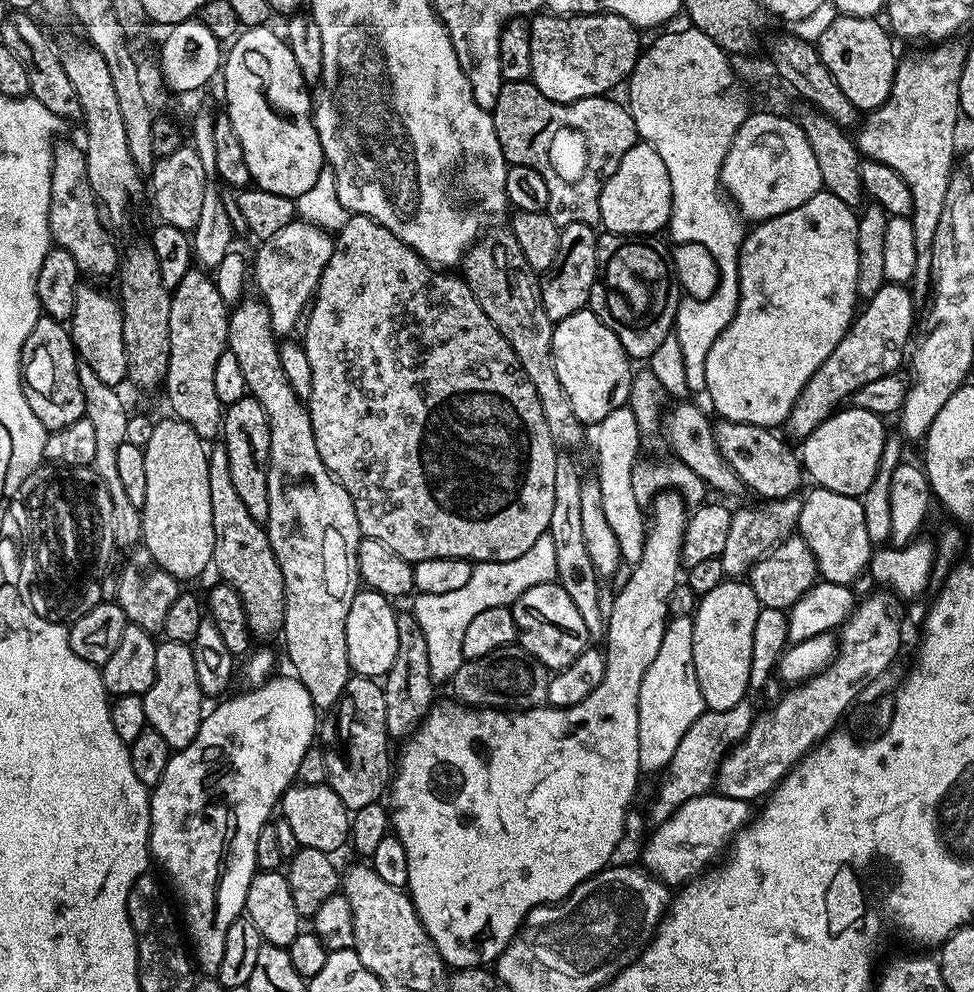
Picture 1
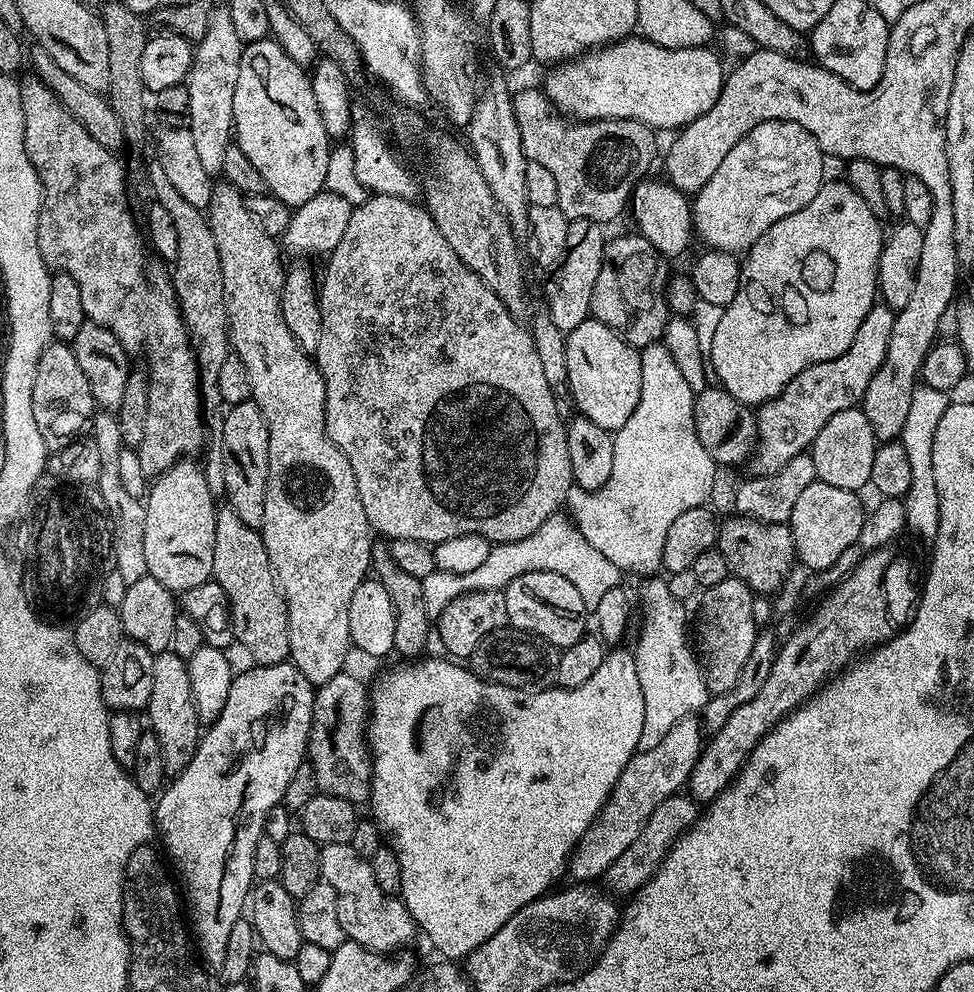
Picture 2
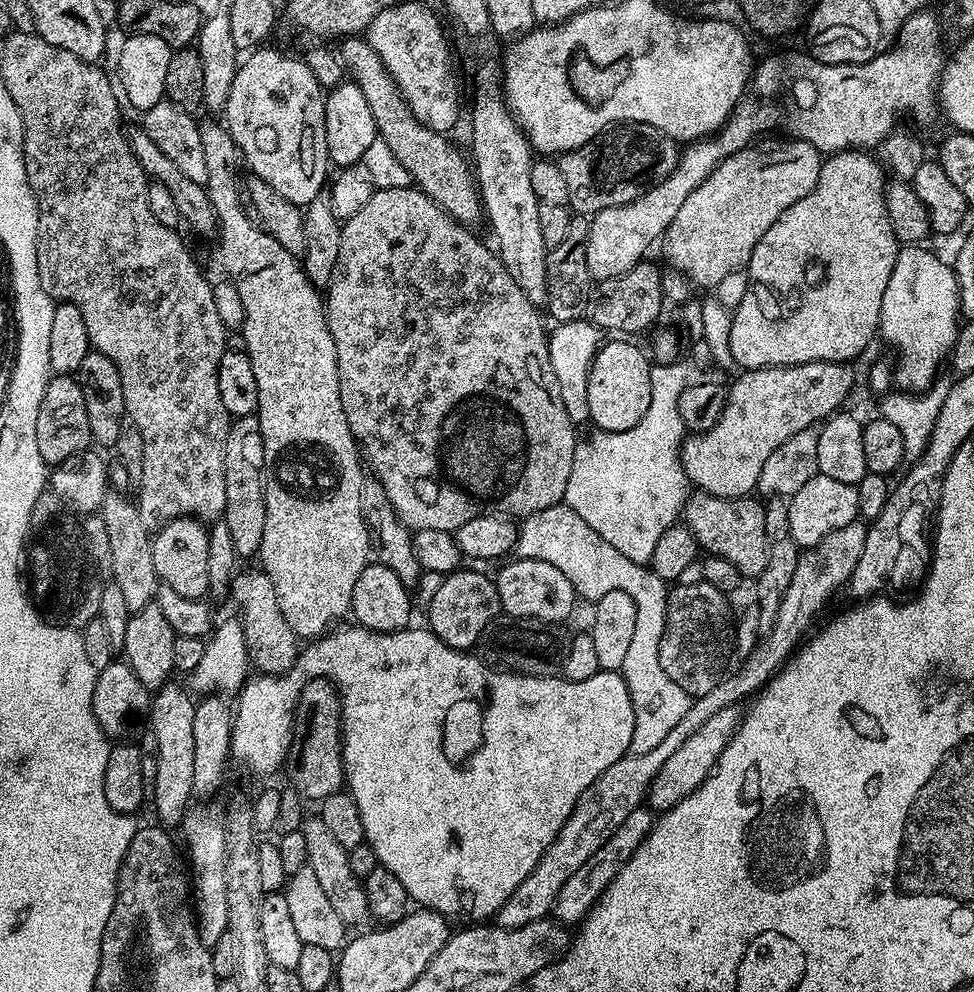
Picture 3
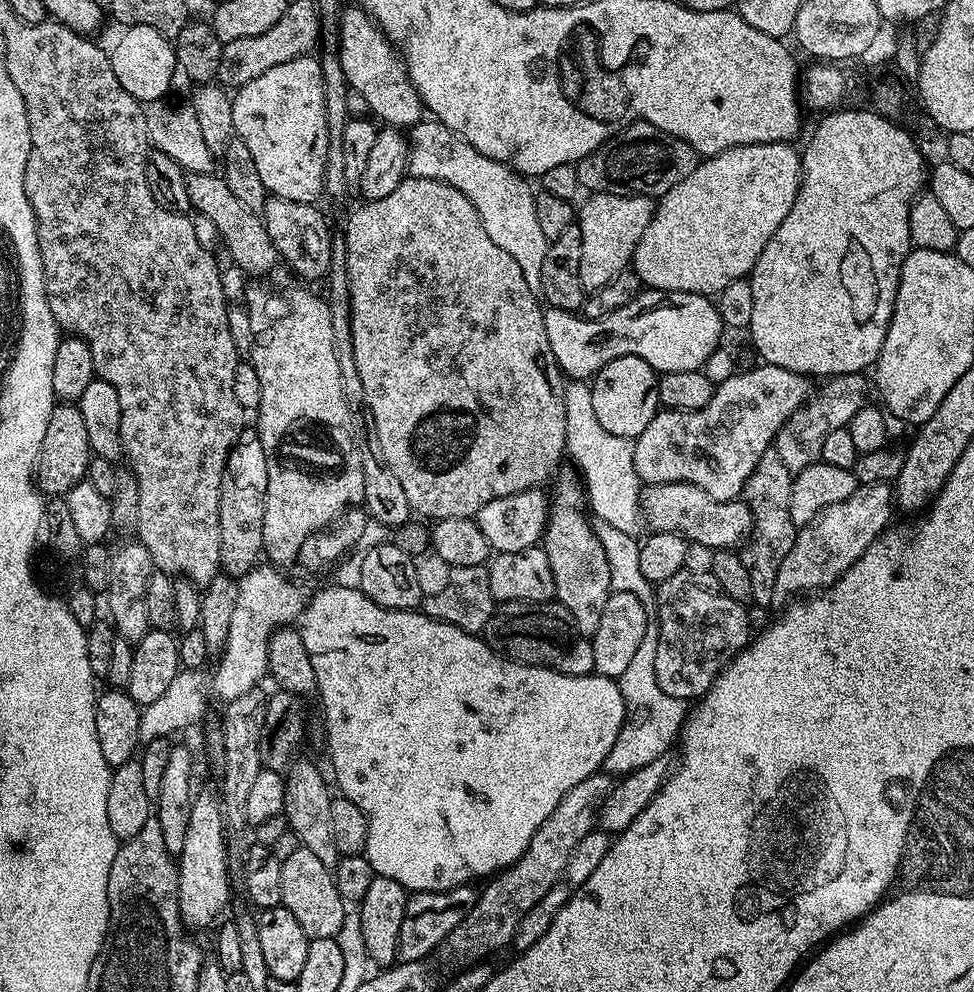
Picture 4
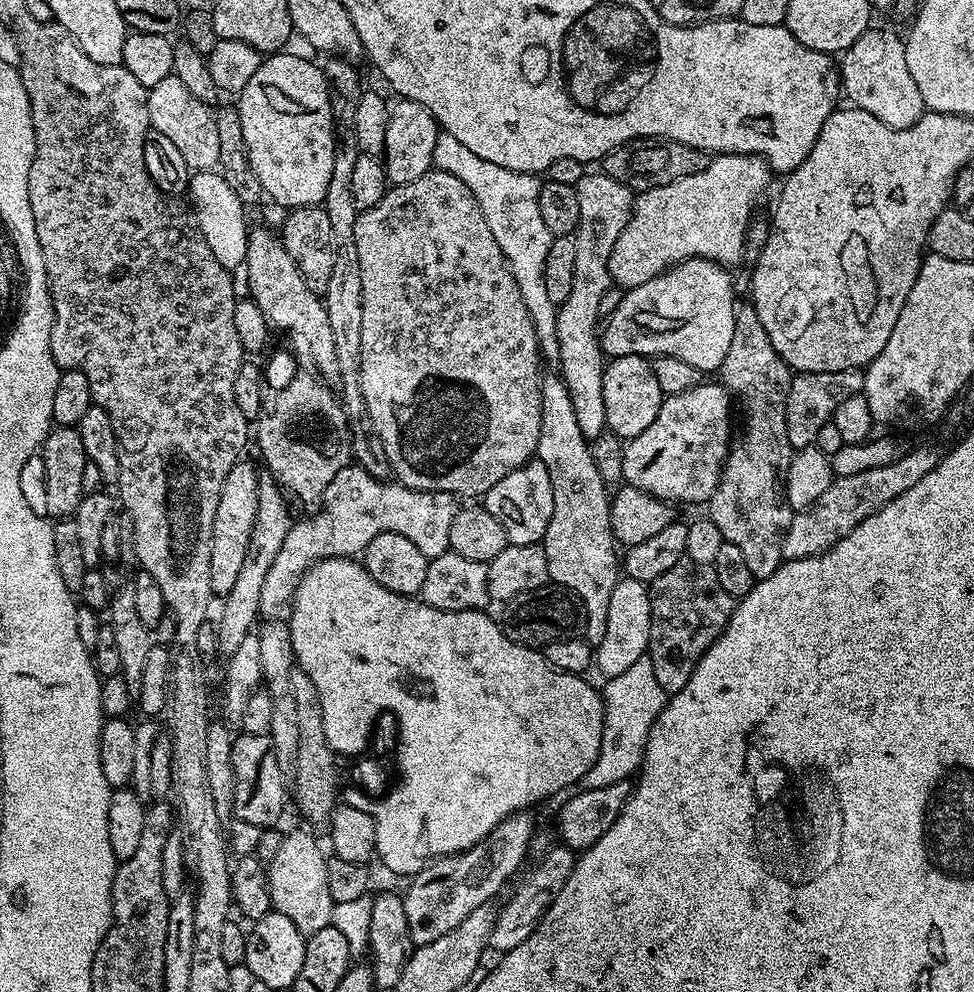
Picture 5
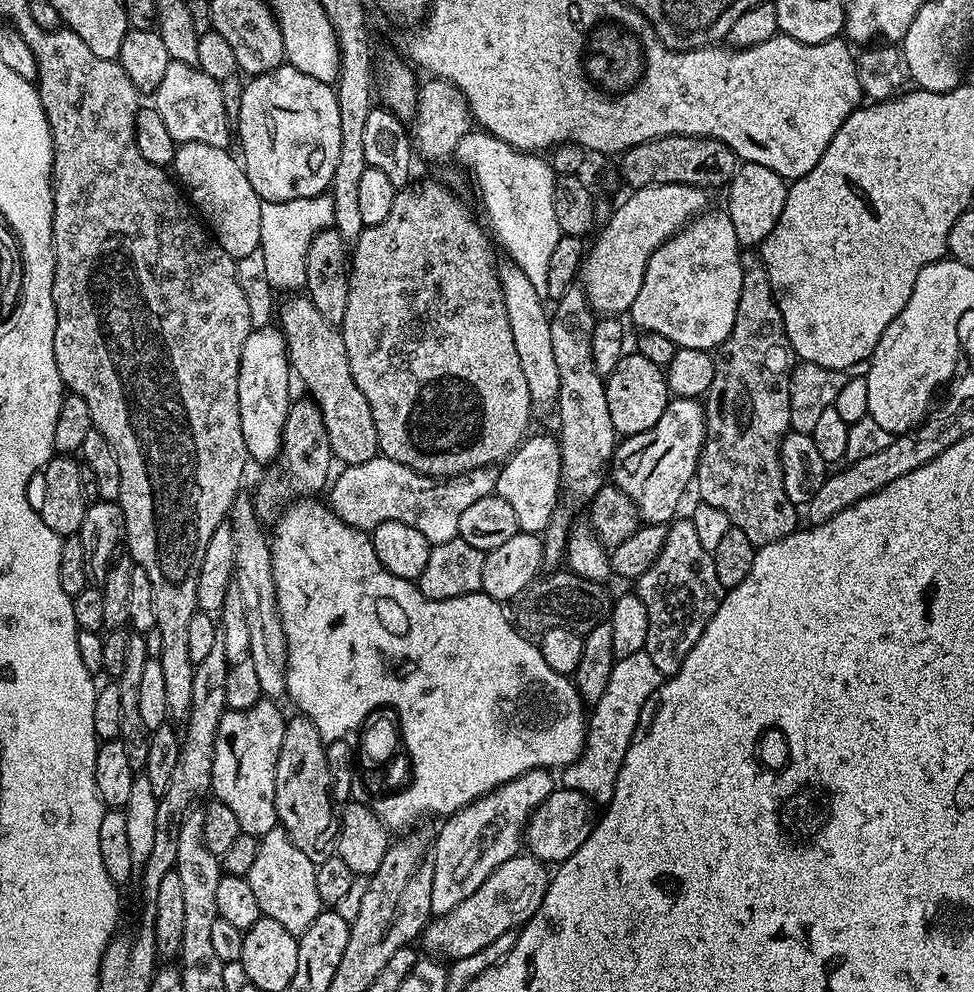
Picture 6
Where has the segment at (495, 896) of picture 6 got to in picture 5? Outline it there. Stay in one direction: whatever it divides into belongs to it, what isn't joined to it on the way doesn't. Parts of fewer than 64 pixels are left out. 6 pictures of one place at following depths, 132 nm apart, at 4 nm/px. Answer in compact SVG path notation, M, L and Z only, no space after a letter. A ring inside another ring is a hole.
M567 846L559 847L549 847L543 853L544 861L533 866L532 873L525 878L524 884L517 886L516 893L505 902L500 916L498 912L495 917L488 942L500 953L508 952L514 946L519 946L521 942L526 942L526 938L530 938L530 934L546 914L546 910L554 902L554 898L558 898L558 890L562 890L562 886L566 886L566 878L570 878L570 870L574 870L578 856L573 849Z

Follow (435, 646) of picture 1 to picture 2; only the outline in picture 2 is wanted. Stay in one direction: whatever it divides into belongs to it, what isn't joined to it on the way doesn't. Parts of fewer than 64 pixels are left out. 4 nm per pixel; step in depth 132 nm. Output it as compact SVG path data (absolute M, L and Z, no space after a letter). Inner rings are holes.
M557 514L546 518L534 534L526 538L518 538L518 542L506 542L492 547L486 562L470 574L450 574L449 572L434 571L424 579L424 593L426 594L426 610L429 617L439 616L441 610L454 598L458 598L467 592L481 592L482 590L502 590L518 574L530 574L534 570L546 570L554 574L562 574L562 578L575 580L577 588L585 598L597 598L606 594L611 588L621 583L622 573L610 558L598 554L586 538L577 530L575 524L567 515ZM576 568L580 568L580 576L576 574Z

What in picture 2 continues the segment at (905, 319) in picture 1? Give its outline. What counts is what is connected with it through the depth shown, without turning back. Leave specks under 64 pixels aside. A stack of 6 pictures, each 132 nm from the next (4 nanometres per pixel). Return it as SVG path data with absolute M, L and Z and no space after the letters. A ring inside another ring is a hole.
M873 304L870 314L862 318L862 326L858 326L858 334L854 334L854 342L850 342L846 354L808 365L775 398L759 405L756 417L758 443L750 460L752 476L777 472L790 462L790 458L808 452L818 438L818 430L822 430L834 414L857 407L863 401L870 378L878 374L878 366L882 366L886 358L886 346L890 346L890 330L894 330L895 317L896 312L887 304Z

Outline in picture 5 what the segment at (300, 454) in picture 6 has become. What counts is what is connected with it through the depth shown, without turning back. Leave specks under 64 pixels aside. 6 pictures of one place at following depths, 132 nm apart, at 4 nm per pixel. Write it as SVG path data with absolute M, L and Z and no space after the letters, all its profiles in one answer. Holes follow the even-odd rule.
M268 474L261 475L259 479L258 514L254 514L254 526L250 530L250 547L246 550L246 559L242 561L242 570L230 594L223 597L224 609L221 610L220 620L216 624L218 653L224 658L232 656L234 650L238 650L242 638L253 635L257 627L256 616L261 615L260 599L262 582L266 582L266 570L270 570L274 558L278 558L278 550L282 550L282 542L286 542L286 534L294 523L294 515L292 516L287 502L284 501L286 496L281 486Z

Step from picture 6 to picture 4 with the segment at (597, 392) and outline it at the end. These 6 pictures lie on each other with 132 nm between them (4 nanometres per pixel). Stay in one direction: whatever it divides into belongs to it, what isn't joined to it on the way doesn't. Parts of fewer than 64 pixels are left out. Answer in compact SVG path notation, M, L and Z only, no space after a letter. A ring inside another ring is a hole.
M594 192L587 198L589 200L578 208L578 223L582 230L582 262L578 274L584 289L593 293L629 271L634 250L652 221L654 200L651 196L619 196L609 192Z

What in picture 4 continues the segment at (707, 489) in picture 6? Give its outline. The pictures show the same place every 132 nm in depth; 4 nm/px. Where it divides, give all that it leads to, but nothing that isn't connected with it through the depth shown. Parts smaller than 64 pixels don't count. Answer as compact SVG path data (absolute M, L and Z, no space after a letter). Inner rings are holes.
M769 450L762 454L758 466L754 466L754 474L750 474L742 493L742 499L752 515L752 535L742 555L746 571L750 573L753 605L773 603L772 591L774 582L778 582L782 558L786 558L786 554L790 554L790 546L794 546L798 525L790 518L793 475L790 470L786 470L786 466L782 466L782 458L778 458L776 451Z

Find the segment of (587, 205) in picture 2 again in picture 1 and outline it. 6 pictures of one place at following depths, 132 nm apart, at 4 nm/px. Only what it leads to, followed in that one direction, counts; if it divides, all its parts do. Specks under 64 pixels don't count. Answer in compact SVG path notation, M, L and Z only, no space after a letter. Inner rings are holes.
M509 80L500 88L498 102L492 109L494 130L502 146L502 154L509 165L530 166L546 178L546 190L550 190L548 217L561 226L566 224L595 225L600 219L599 195L603 184L617 170L622 156L638 141L634 118L627 107L607 95L591 96L569 104L546 98L528 80Z

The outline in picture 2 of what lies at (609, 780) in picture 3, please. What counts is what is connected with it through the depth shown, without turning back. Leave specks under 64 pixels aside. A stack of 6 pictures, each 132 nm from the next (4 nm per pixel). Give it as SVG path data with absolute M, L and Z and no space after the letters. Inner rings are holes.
M699 715L687 716L670 726L666 738L658 742L658 746L650 746L645 752L637 751L630 758L626 770L616 779L608 801L596 815L596 821L589 826L586 834L577 842L568 860L567 879L572 882L588 882L603 874L611 864L629 847L630 842L638 836L646 826L650 814L666 802L666 798L677 795L687 785L690 774L700 757L700 750L706 743L706 733Z

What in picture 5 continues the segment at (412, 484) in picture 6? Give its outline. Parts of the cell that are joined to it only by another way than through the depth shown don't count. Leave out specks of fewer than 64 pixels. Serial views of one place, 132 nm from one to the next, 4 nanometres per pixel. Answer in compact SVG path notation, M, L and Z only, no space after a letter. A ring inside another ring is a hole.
M347 466L342 470L338 471L338 474L334 475L334 480L330 482L324 490L322 490L319 499L315 501L313 510L309 516L304 516L293 523L292 529L286 534L286 542L282 542L282 550L278 550L278 558L274 558L274 562L270 565L270 570L266 570L266 582L262 582L262 598L260 599L260 610L261 613L268 618L276 618L280 611L287 609L292 603L293 596L296 595L296 587L300 584L300 578L316 563L317 560L325 560L331 556L351 556L355 557L357 554L363 553L364 547L374 539L378 534L383 532L393 532L394 534L402 534L402 538L410 538L410 542L414 542L414 546L418 546L418 550L422 550L422 554L429 558L447 552L450 549L450 522L454 522L454 514L458 511L458 500L453 493L450 492L423 492L422 490L414 490L413 488L408 488L406 485L399 482L391 482L392 484L387 484L389 481L384 478L377 478L371 476L369 472L359 466Z

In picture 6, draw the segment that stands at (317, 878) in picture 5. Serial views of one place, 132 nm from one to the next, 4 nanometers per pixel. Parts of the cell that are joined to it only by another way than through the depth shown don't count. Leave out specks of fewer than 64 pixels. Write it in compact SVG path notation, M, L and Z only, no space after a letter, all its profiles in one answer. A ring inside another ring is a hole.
M277 826L266 835L259 837L258 855L254 857L254 866L250 866L247 878L254 890L261 916L274 918L274 922L286 926L294 934L307 930L310 922L318 918L322 905L318 898L318 885L314 883L316 865L286 834L286 830Z

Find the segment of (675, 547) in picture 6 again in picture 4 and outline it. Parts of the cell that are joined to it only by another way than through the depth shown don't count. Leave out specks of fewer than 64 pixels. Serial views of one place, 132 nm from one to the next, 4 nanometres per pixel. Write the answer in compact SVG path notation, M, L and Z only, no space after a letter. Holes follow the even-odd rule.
M682 570L657 585L654 616L659 626L654 672L661 687L672 698L685 702L708 692L725 664L748 646L750 634L747 608L722 589L711 572L694 574Z

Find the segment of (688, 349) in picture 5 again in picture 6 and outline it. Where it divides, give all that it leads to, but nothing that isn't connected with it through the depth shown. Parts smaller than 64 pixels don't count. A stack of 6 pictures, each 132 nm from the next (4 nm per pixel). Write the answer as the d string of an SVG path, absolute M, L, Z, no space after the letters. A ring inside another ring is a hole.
M705 211L689 220L670 239L662 242L654 254L650 254L650 262L646 262L646 274L642 278L642 290L638 290L638 298L634 298L632 303L630 319L637 324L637 329L640 332L662 334L662 338L670 338L677 349L715 350L734 326L738 298L742 294L742 247L734 234L734 225L727 211L712 211Z

